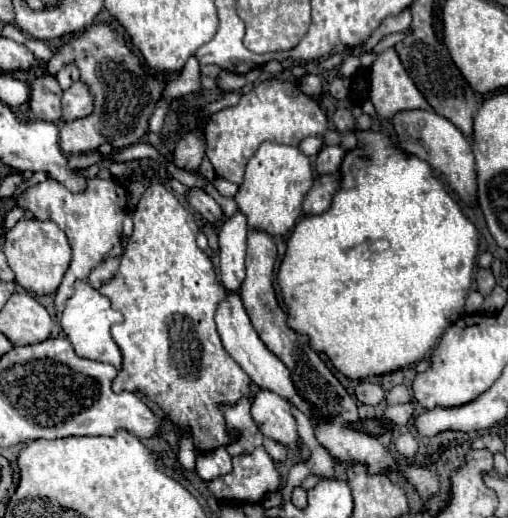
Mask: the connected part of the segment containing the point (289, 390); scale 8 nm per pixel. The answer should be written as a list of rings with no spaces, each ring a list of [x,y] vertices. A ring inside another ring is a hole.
[[[227,292],[227,296],[219,302],[217,306],[217,312],[215,312],[215,322],[217,322],[217,330],[219,330],[219,336],[223,340],[223,346],[225,350],[233,356],[233,360],[243,368],[243,372],[259,386],[259,388],[267,388],[267,390],[273,390],[277,394],[281,394],[283,398],[289,398],[291,402],[295,402],[307,416],[313,418],[309,406],[305,406],[305,402],[301,402],[301,398],[297,398],[297,392],[293,390],[293,382],[289,378],[289,370],[285,370],[285,364],[267,350],[267,346],[261,342],[261,338],[257,336],[255,328],[251,326],[249,322],[249,316],[243,308],[243,302],[241,302],[241,296],[239,292]]]

